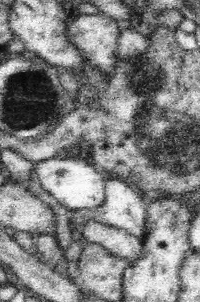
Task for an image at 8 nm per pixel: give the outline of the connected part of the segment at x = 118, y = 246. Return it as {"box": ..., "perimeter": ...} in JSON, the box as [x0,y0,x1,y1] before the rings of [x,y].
{"box":[82,220,143,264],"perimeter":[[[95,220],[89,221],[82,236],[85,240],[99,244],[110,254],[129,264],[139,262],[141,254],[143,254],[142,240],[121,231],[119,228],[99,224]]]}

